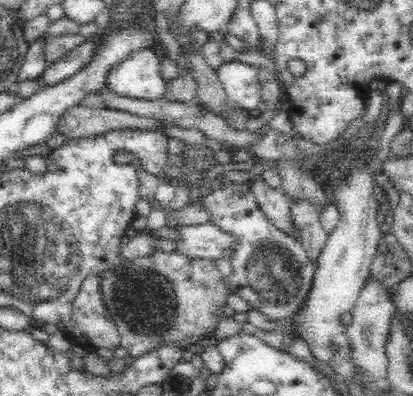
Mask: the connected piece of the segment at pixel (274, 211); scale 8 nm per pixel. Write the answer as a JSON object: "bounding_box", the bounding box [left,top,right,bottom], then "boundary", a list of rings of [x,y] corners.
{"bounding_box":[251,177,300,237],"boundary":[[[261,177],[251,181],[253,193],[256,194],[257,202],[260,203],[267,218],[288,237],[299,237],[300,230],[293,223],[290,200],[285,193],[280,189],[271,188]]]}

